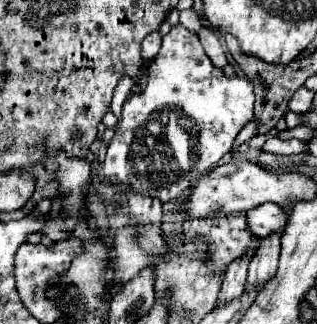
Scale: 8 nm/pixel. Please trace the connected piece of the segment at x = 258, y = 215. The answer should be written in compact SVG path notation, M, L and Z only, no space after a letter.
M266 203L260 209L254 209L248 213L250 231L258 237L268 237L270 233L282 233L288 223L288 213L274 203Z

